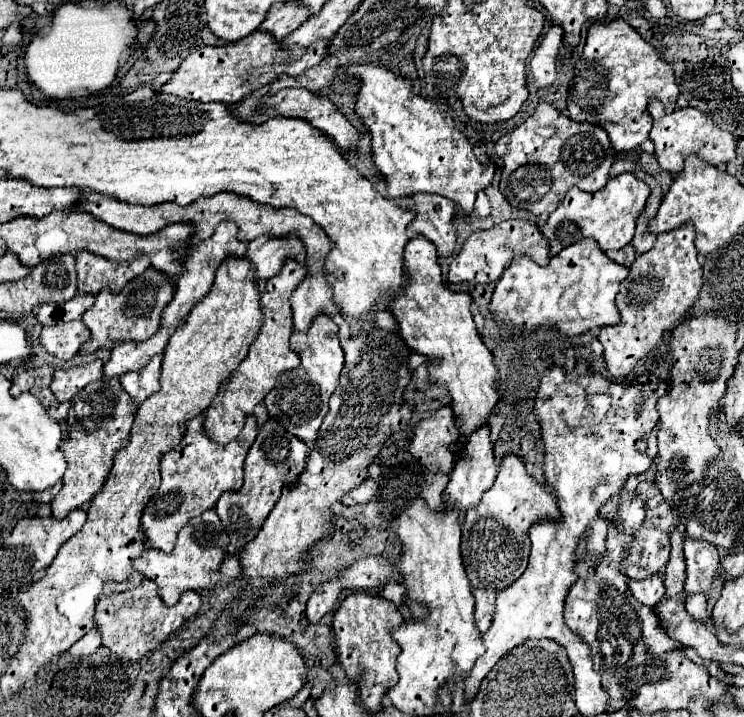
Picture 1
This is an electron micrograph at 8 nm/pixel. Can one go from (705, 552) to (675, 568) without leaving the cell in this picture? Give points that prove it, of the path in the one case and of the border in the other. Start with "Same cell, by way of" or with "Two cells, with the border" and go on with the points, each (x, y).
Two cells, with the border (684, 590), (684, 581), (686, 578), (686, 562), (685, 555), (683, 552), (683, 544), (684, 533), (687, 532)

